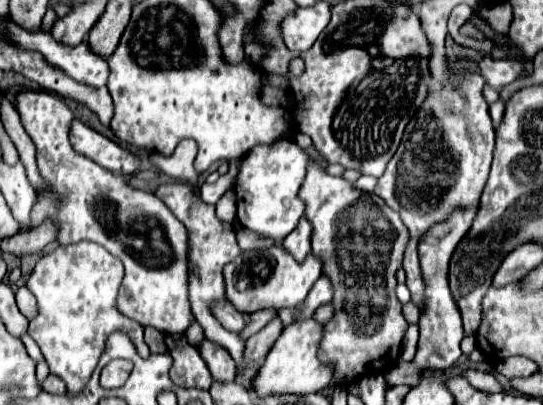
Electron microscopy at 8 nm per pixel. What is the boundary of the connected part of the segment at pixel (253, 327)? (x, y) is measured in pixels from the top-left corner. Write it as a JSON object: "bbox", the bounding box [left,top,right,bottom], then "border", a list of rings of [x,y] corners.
{"bbox":[240,309,276,339],"border":[[[272,309],[254,311],[254,313],[248,317],[248,325],[246,325],[246,329],[244,329],[240,335],[242,335],[244,339],[248,339],[250,335],[258,333],[266,323],[270,323],[274,317],[276,317],[276,311],[272,311]]]}

